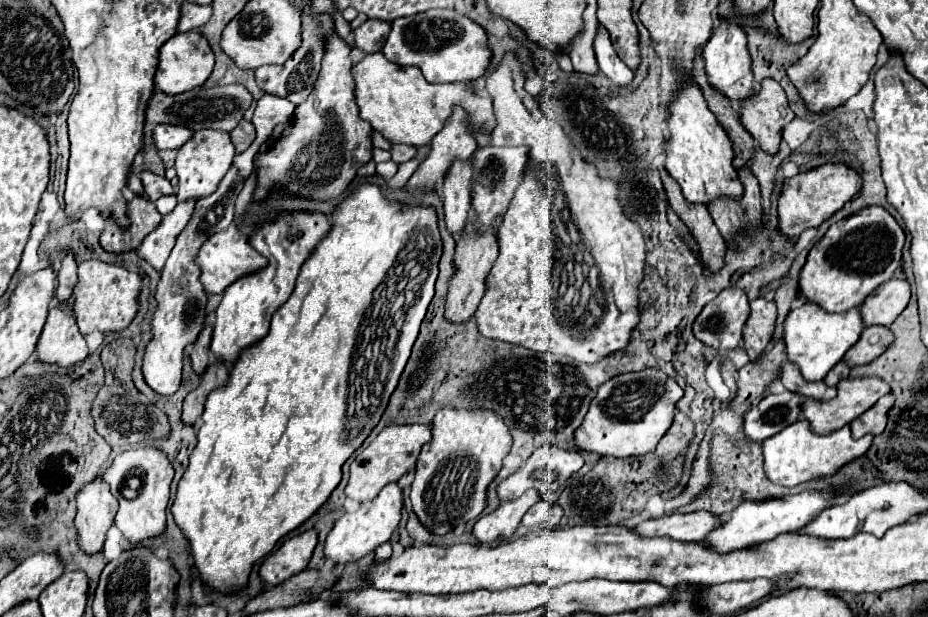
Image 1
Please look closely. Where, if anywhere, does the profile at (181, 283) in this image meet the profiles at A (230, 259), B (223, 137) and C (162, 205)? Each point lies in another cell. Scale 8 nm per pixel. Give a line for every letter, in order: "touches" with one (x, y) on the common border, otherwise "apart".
A: touches (199, 249)
B: touches (217, 185)
C: apart

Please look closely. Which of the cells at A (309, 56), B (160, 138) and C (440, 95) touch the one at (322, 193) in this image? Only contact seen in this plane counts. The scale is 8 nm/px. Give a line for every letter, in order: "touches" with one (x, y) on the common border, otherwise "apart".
A: touches (319, 70)
B: apart
C: touches (355, 101)

